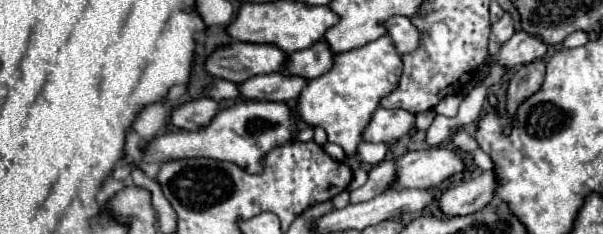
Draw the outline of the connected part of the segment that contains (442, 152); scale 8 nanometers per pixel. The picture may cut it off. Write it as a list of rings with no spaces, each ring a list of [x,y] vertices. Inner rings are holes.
[[[433,146],[427,150],[407,152],[399,158],[399,182],[395,186],[439,186],[441,182],[449,180],[451,176],[457,176],[465,172],[465,156],[461,152],[455,152],[447,146]]]

